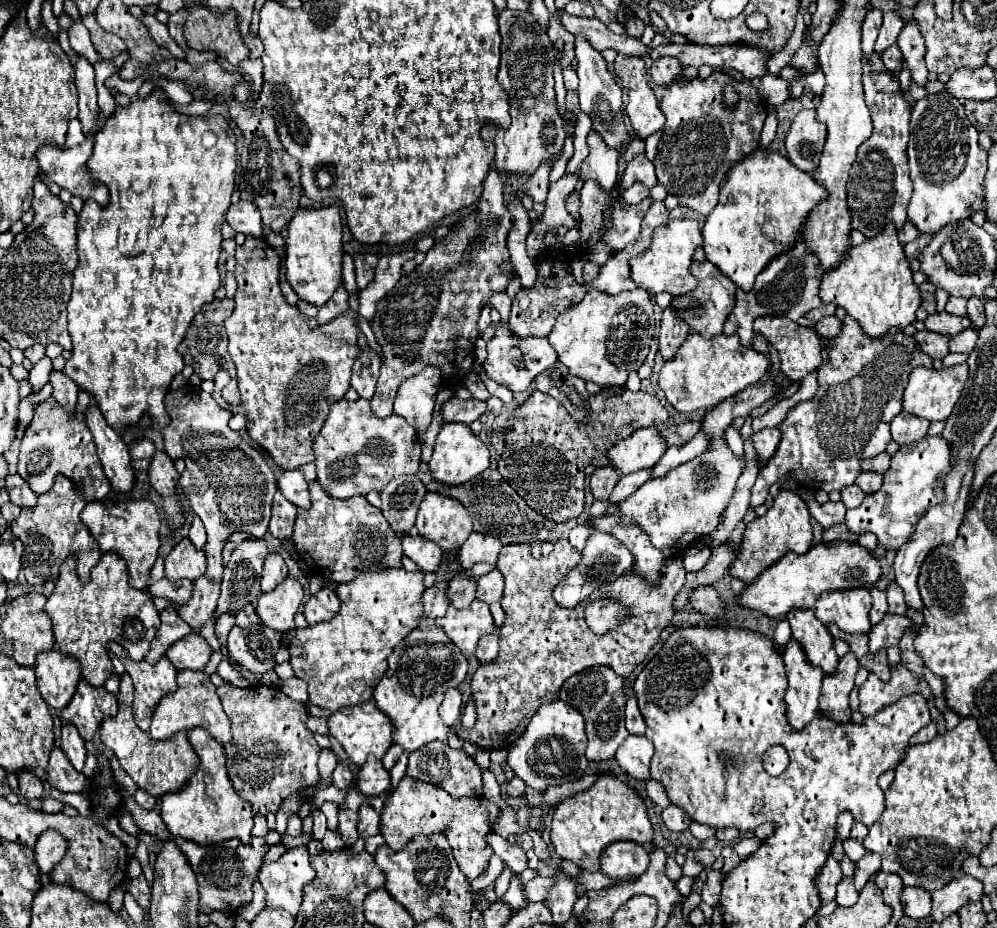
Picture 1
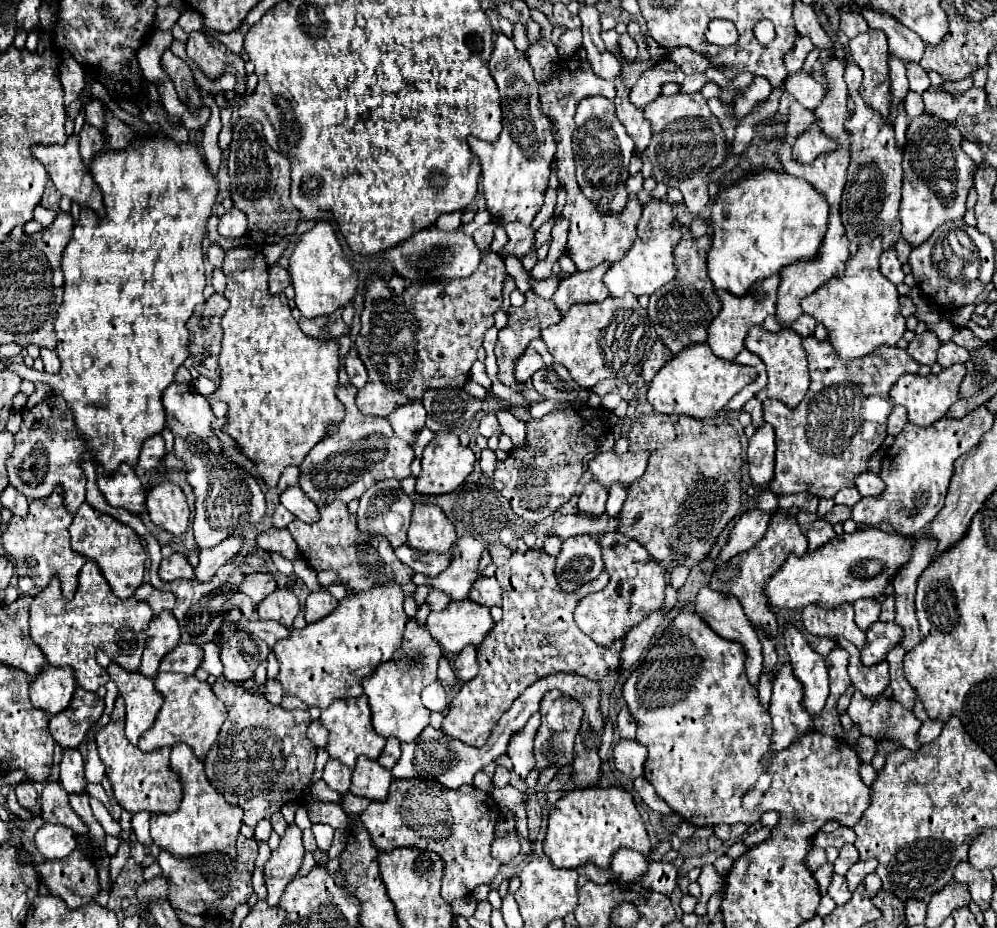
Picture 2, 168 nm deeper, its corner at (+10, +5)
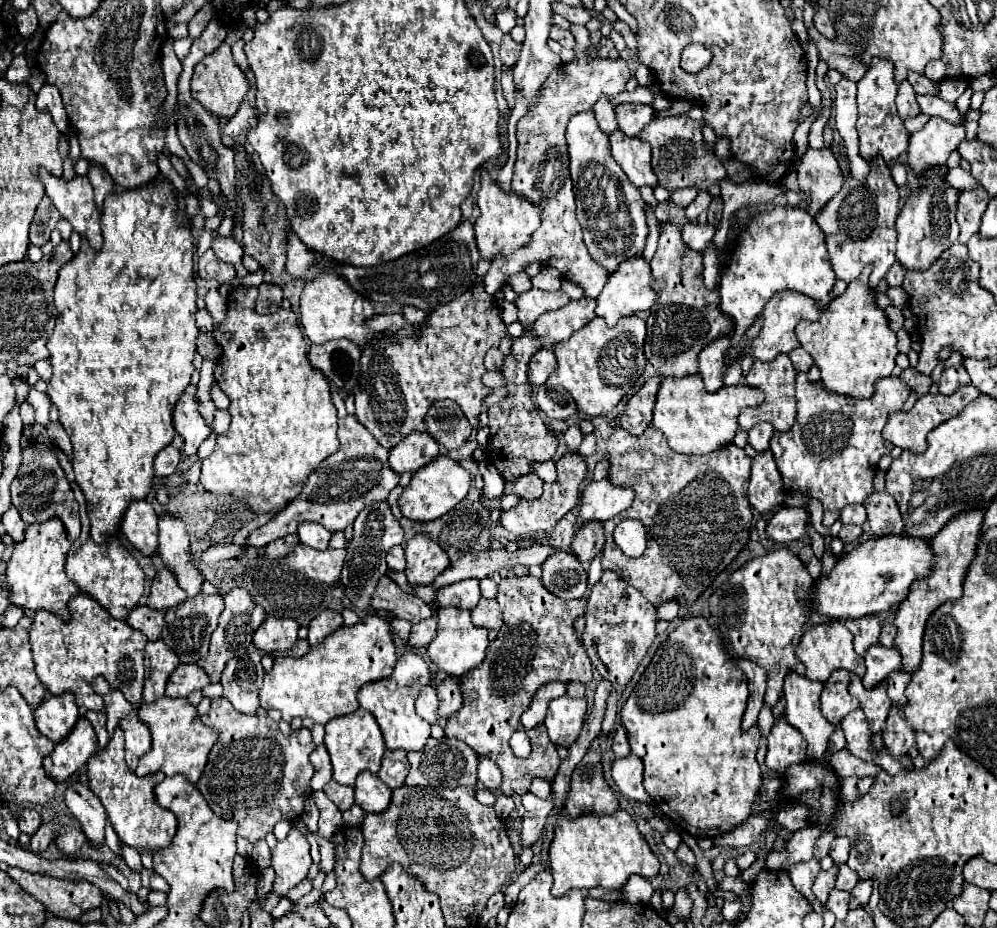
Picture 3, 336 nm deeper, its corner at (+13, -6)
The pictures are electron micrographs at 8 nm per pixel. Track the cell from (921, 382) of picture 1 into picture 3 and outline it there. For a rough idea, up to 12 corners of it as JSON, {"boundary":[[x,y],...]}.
{"boundary":[[981,392],[925,394],[911,412],[891,412],[883,438],[923,454],[927,434]]}

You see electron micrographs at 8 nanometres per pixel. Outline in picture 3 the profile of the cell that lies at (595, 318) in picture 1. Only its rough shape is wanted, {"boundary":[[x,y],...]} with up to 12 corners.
{"boundary":[[601,318],[553,348],[577,410],[605,416],[645,370],[645,320]]}

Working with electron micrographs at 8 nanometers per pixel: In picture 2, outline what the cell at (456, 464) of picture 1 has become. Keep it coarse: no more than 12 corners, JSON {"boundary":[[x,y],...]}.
{"boundary":[[434,435],[416,491],[450,493],[472,473],[458,435]]}

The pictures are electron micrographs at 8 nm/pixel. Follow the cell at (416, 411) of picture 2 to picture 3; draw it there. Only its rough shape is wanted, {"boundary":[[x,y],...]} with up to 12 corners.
{"boundary":[[415,432],[389,452],[397,474],[417,472],[439,456],[439,444]]}

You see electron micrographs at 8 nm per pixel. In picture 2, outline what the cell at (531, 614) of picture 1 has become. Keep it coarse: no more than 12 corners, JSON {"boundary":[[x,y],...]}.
{"boundary":[[492,543],[504,617],[442,727],[482,747],[536,679],[620,673],[624,639],[572,619],[606,571],[560,593],[556,557]]}

